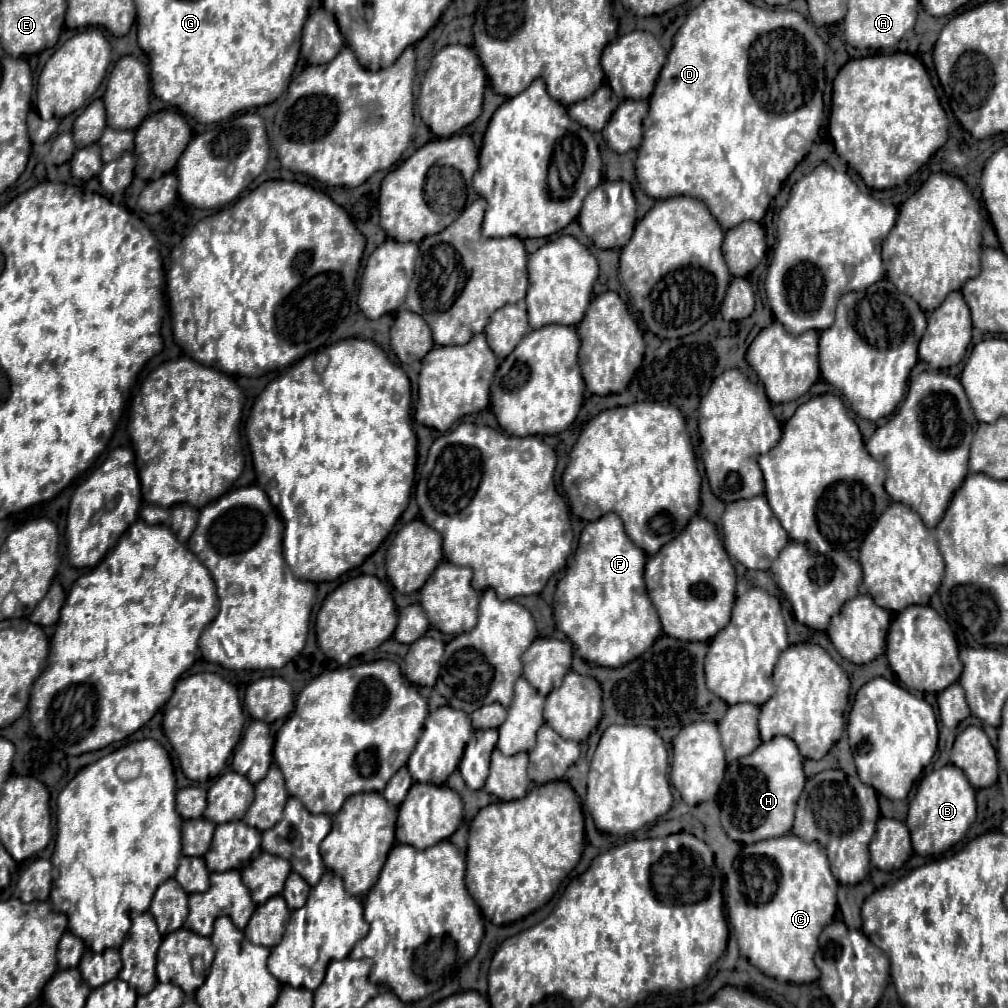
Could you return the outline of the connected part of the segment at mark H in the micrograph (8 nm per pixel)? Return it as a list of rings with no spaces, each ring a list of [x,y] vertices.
[[[775,736],[773,740],[763,742],[753,754],[731,762],[727,770],[737,794],[735,814],[731,828],[727,830],[733,840],[741,844],[753,844],[791,832],[795,804],[807,779],[803,771],[803,756],[791,738]]]

